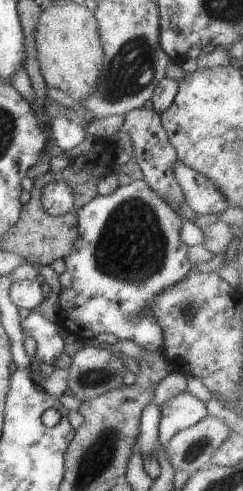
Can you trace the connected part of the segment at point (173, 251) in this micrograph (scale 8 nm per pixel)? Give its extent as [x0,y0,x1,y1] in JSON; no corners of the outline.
[57,179,192,352]

